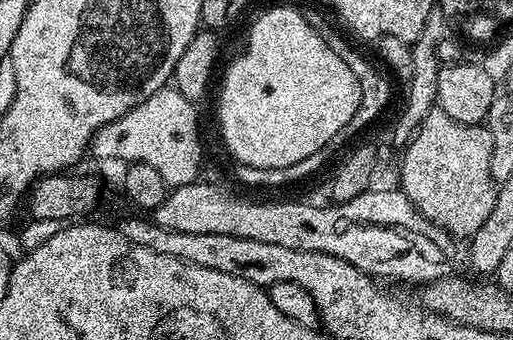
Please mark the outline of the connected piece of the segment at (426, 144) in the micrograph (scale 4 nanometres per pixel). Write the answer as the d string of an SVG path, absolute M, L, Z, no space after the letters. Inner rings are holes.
M438 107L429 111L419 124L411 140L402 150L403 162L399 165L398 188L438 229L443 229L456 239L470 239L489 219L489 211L493 211L497 182L489 171L489 158L493 156L493 135L489 135L486 124L466 125L457 123L457 119L449 119L445 111Z

